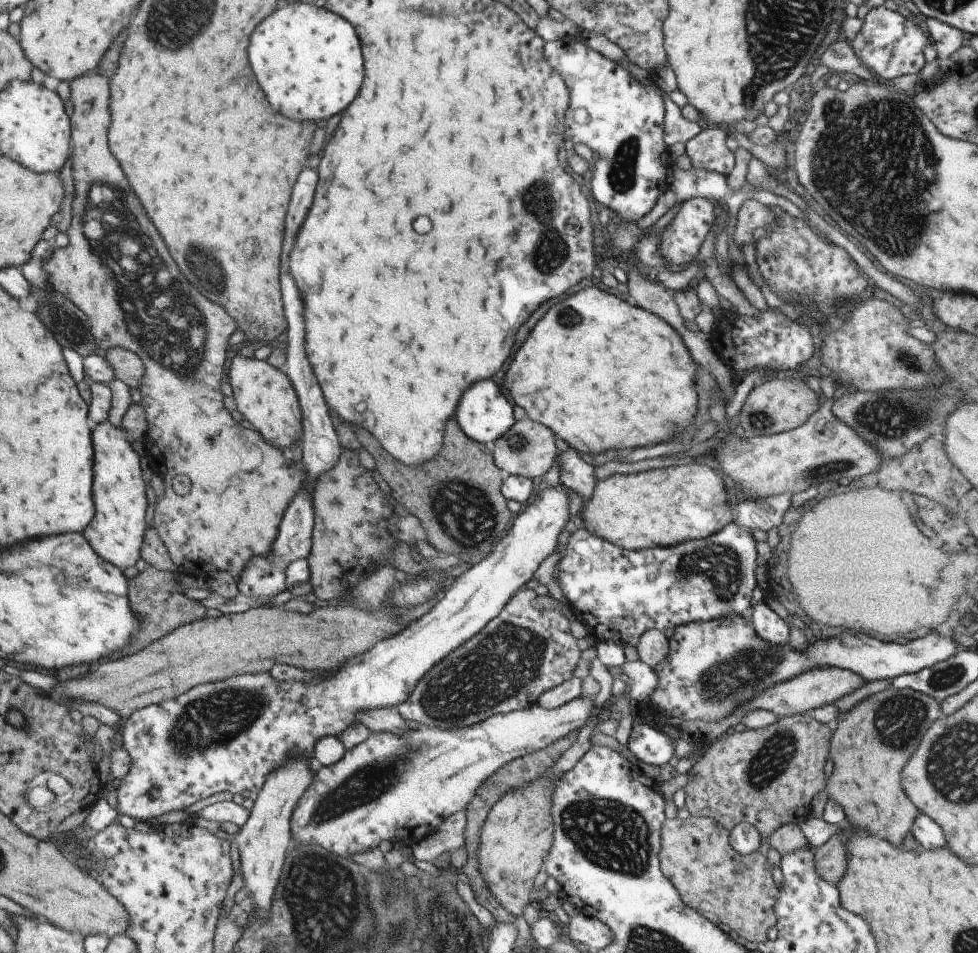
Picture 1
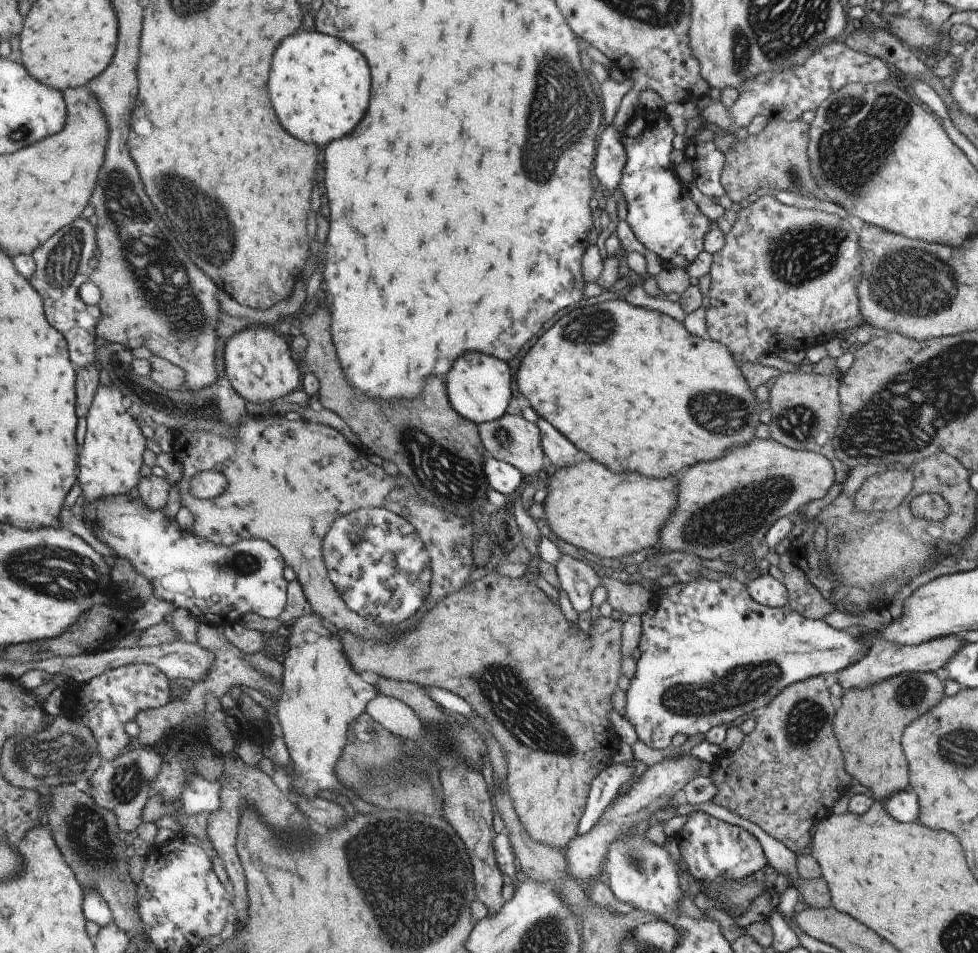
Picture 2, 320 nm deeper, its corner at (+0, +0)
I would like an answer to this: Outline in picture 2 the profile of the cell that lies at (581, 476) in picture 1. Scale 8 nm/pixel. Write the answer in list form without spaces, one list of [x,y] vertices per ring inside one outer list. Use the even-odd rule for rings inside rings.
[[[539,416],[534,423],[539,429],[542,451],[549,458],[549,462],[555,466],[556,470],[567,468],[577,462],[575,446],[560,432],[557,432],[557,429],[551,423]]]

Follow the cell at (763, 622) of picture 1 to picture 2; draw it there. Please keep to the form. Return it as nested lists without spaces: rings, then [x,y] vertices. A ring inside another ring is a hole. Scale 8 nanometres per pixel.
[[[768,571],[754,575],[746,584],[749,596],[759,604],[771,608],[781,608],[787,605],[786,588]]]

